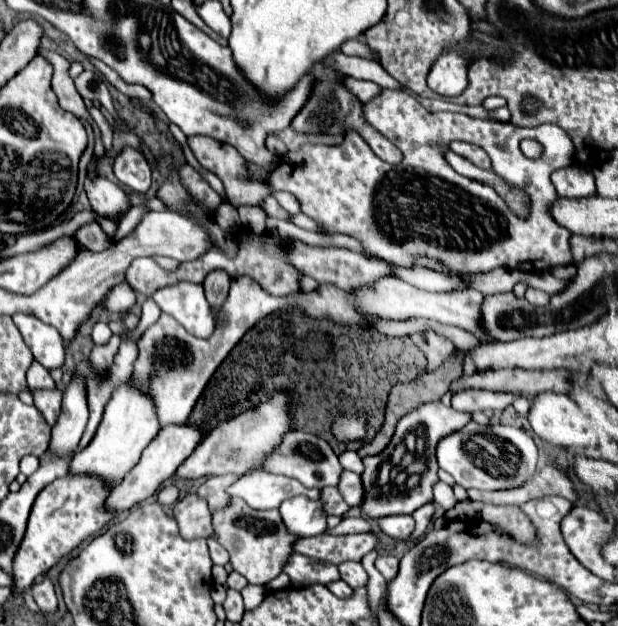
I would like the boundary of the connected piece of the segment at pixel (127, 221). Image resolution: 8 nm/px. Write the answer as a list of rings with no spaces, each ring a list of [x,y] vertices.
[[[139,204],[139,206],[131,208],[131,212],[117,226],[117,238],[123,238],[123,236],[127,236],[127,234],[131,234],[135,230],[139,220],[143,218],[143,210],[145,210],[145,204]]]

